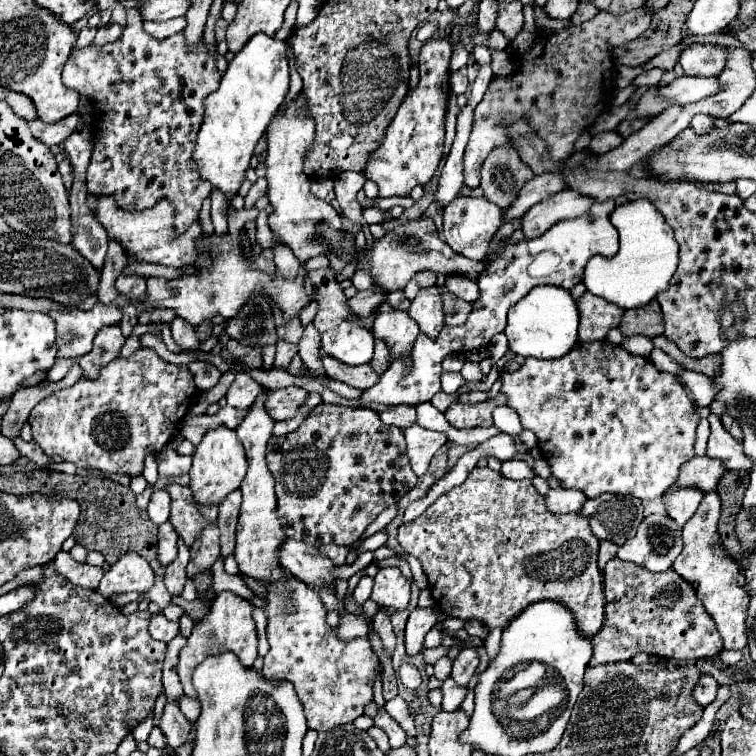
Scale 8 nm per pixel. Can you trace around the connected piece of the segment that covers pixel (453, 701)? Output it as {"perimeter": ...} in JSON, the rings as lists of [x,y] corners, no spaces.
{"perimeter":[[[450,676],[442,682],[440,690],[442,690],[442,696],[444,696],[442,710],[456,710],[462,704],[464,696],[466,696],[466,688],[456,686],[456,682]]]}

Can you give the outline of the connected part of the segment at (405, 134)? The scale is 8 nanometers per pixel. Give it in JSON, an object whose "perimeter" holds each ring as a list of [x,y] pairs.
{"perimeter":[[[430,38],[420,50],[420,82],[404,96],[394,120],[386,128],[382,144],[366,162],[364,176],[378,184],[380,198],[410,196],[414,186],[428,184],[432,180],[440,164],[444,146],[444,118],[450,98],[450,56],[452,44],[446,38]]]}

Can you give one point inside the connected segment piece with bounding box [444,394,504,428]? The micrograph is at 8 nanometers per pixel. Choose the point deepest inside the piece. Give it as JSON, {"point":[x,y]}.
{"point":[461,415]}

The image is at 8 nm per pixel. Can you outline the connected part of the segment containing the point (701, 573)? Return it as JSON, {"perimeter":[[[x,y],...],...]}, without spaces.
{"perimeter":[[[706,492],[696,514],[686,522],[682,528],[682,540],[684,548],[680,556],[674,560],[672,570],[680,574],[686,582],[694,584],[698,598],[702,600],[706,612],[712,616],[712,620],[718,626],[718,632],[724,640],[724,648],[718,654],[724,664],[734,666],[742,658],[742,652],[732,652],[732,650],[742,650],[746,646],[746,606],[750,596],[736,584],[736,578],[740,574],[738,564],[728,558],[728,554],[722,548],[712,548],[714,544],[720,544],[718,536],[718,518],[720,518],[720,496],[716,492]]]}

